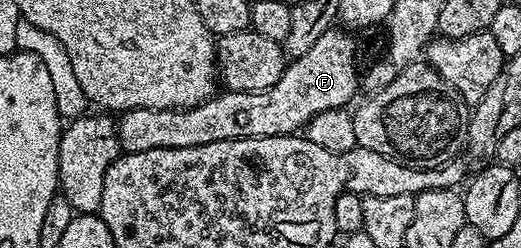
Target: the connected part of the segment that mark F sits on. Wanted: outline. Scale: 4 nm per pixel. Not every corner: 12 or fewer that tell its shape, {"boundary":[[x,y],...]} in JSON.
{"boundary":[[328,28],[262,92],[136,108],[122,153],[300,133],[354,103],[357,44]]}

